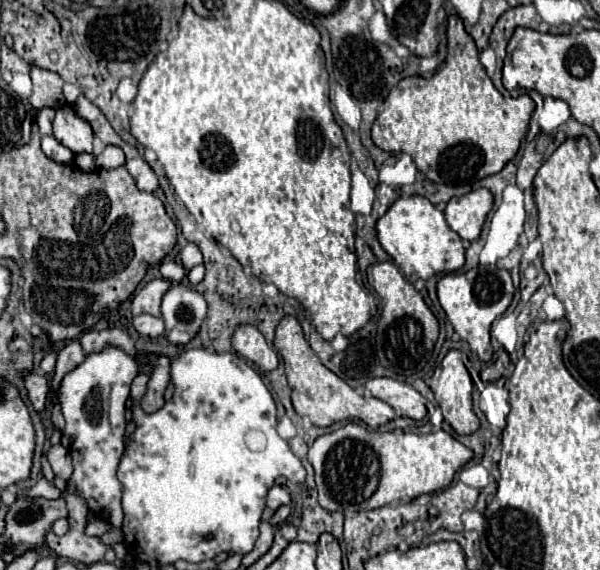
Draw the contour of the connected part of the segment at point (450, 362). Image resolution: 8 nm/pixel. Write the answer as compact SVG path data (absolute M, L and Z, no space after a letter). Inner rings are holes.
M457 350L447 352L429 386L443 412L443 418L457 434L473 434L479 430L479 420L471 404L473 380Z

